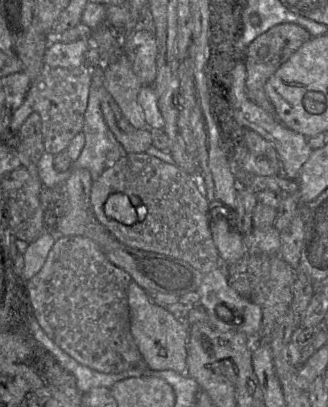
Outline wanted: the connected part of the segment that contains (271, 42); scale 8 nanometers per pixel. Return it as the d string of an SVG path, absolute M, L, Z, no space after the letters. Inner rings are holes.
M283 23L273 26L252 41L247 48L245 58L247 70L246 91L251 101L271 115L275 115L274 106L265 92L265 84L279 67L311 38L311 34L302 26L295 23Z

